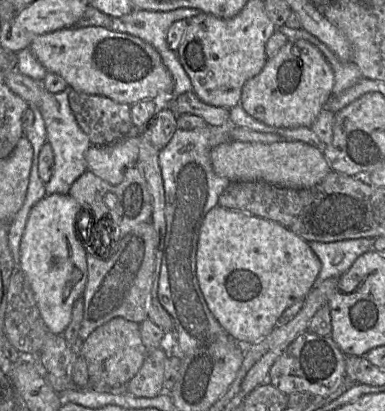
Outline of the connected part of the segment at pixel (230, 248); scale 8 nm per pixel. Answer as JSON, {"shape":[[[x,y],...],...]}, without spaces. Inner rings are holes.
{"shape":[[[217,205],[201,225],[196,269],[208,307],[237,342],[252,345],[265,338],[283,312],[314,288],[321,262],[307,241],[278,222]]]}

